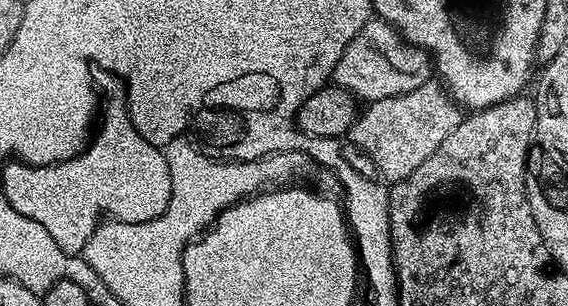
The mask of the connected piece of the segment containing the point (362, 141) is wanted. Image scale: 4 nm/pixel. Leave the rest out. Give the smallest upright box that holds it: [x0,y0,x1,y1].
[348,81,464,184]

